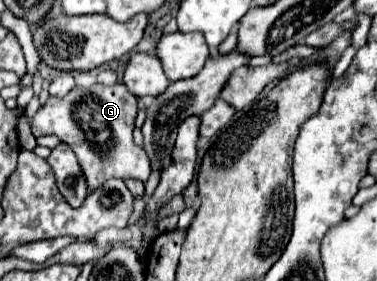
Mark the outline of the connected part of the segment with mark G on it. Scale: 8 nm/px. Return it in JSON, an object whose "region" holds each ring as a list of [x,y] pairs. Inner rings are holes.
{"region":[[[122,83],[92,85],[90,89],[76,87],[62,99],[48,97],[44,107],[40,107],[32,119],[34,137],[56,135],[60,141],[66,141],[72,147],[86,177],[88,193],[102,187],[110,177],[133,178],[143,183],[150,177],[148,155],[132,141],[134,119],[138,111],[136,97],[128,89],[114,89],[118,85]]]}

